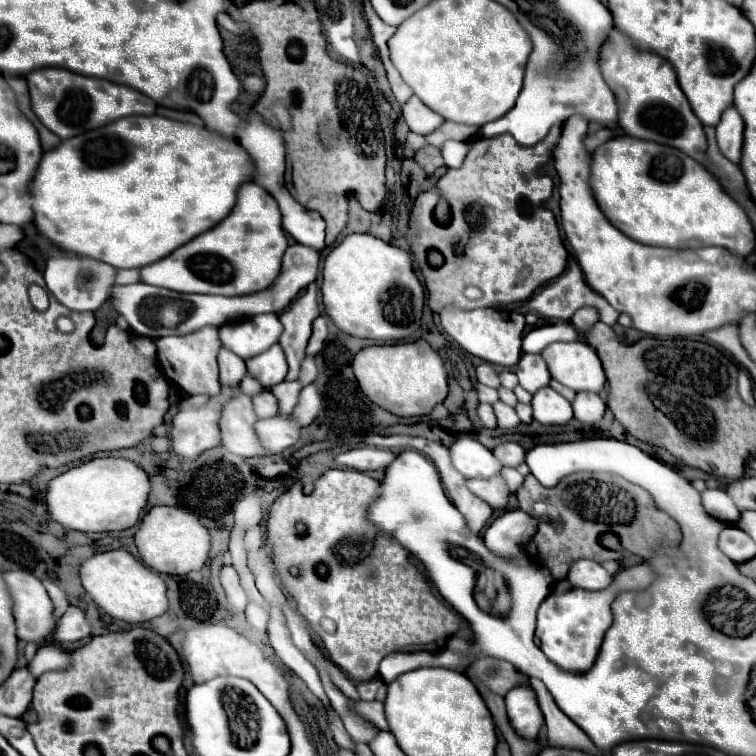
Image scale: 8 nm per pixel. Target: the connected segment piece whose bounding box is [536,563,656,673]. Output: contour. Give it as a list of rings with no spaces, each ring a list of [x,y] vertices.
[[[642,563],[642,565],[630,567],[630,569],[622,569],[614,577],[612,585],[602,591],[572,589],[564,595],[550,593],[538,609],[538,625],[536,625],[536,635],[540,639],[540,649],[544,651],[544,655],[566,671],[574,671],[574,673],[588,671],[598,655],[606,629],[612,623],[610,605],[612,605],[614,597],[624,591],[646,589],[654,583],[654,577],[656,577],[654,569],[650,569],[650,565],[646,565],[646,563]]]

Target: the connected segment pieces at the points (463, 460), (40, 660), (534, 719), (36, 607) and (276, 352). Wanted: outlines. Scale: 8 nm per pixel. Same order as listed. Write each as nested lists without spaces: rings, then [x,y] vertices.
[[[460,435],[450,447],[450,459],[466,479],[488,479],[500,473],[502,465],[480,441]]]
[[[44,645],[38,649],[38,653],[34,655],[34,659],[28,665],[28,671],[34,677],[40,677],[46,671],[52,669],[64,669],[66,665],[70,665],[70,655],[62,649],[58,649],[56,645]]]
[[[514,687],[506,693],[504,703],[506,703],[506,713],[508,713],[512,729],[522,739],[536,741],[538,731],[544,723],[544,717],[542,717],[542,711],[538,707],[534,691],[524,689],[524,687]]]
[[[16,569],[4,573],[10,597],[14,597],[16,633],[24,641],[42,641],[54,631],[52,601],[44,585],[28,571]]]
[[[272,345],[268,351],[248,359],[246,367],[248,367],[248,373],[254,379],[258,379],[264,389],[270,389],[272,385],[284,381],[286,371],[288,371],[288,365],[286,365],[280,345]]]

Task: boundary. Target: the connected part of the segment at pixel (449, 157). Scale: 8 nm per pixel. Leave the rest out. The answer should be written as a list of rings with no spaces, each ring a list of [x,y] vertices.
[[[446,141],[440,147],[440,151],[442,151],[442,157],[444,157],[444,163],[448,167],[456,169],[456,167],[462,165],[462,161],[464,161],[464,157],[468,153],[468,143],[464,143],[464,141]]]

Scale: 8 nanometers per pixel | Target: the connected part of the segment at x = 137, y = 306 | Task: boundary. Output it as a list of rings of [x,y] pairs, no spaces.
[[[292,245],[286,249],[282,259],[282,269],[276,281],[258,293],[242,295],[242,297],[220,297],[220,295],[186,295],[176,293],[170,289],[146,285],[146,283],[132,283],[132,285],[112,285],[110,287],[110,301],[112,307],[126,319],[130,331],[136,335],[144,335],[150,339],[160,339],[166,335],[186,335],[198,331],[206,325],[222,327],[226,323],[236,323],[246,317],[254,317],[260,313],[280,313],[286,305],[298,295],[300,289],[310,285],[318,273],[318,251],[306,245]]]

